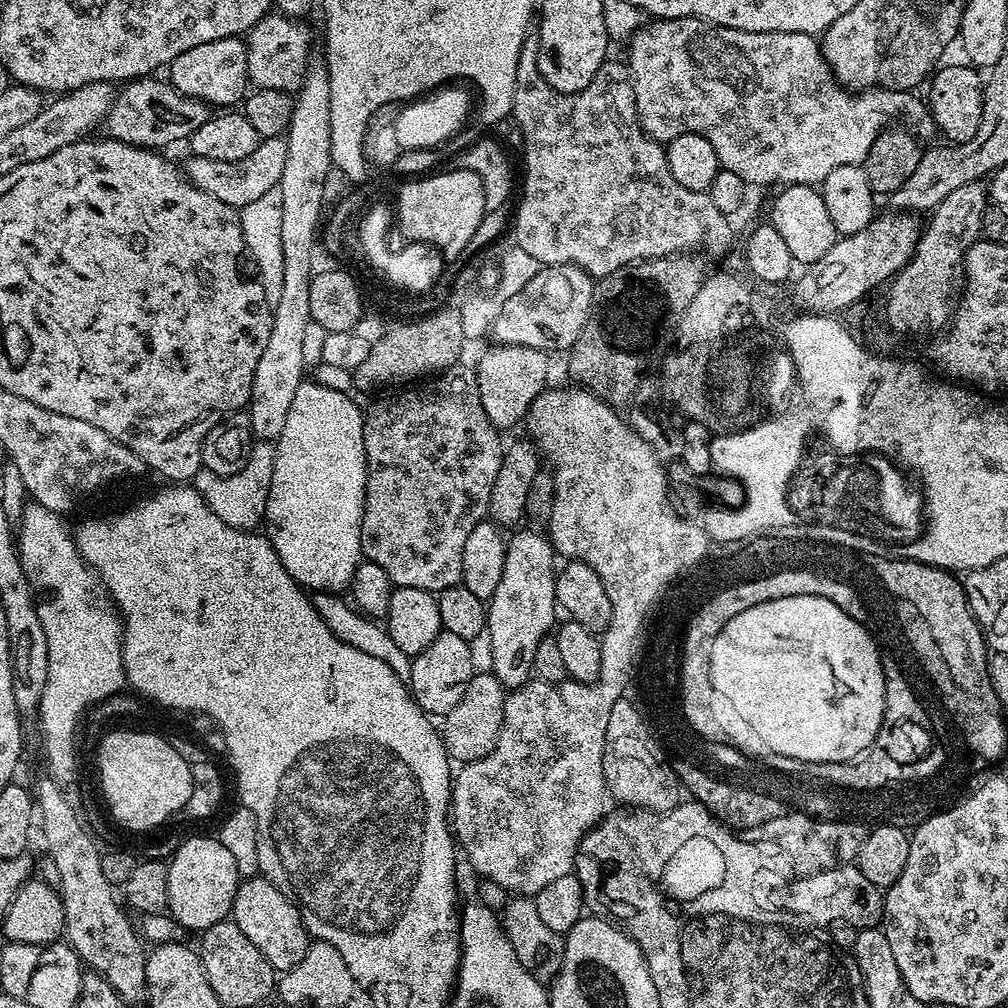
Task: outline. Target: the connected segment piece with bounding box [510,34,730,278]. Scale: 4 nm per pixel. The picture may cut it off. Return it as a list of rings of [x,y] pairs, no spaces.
[[[529,34],[524,38],[524,46],[520,51],[518,60],[518,70],[516,71],[516,92],[512,95],[511,119],[516,119],[516,124],[520,127],[520,136],[524,139],[524,197],[520,200],[520,205],[516,208],[516,240],[515,247],[526,250],[533,258],[538,258],[542,266],[550,264],[576,264],[582,271],[588,273],[593,278],[603,278],[609,276],[611,272],[616,272],[619,268],[626,268],[630,264],[635,264],[641,260],[660,260],[664,256],[678,256],[681,254],[696,254],[701,248],[704,252],[709,252],[712,256],[720,256],[728,248],[728,224],[729,217],[722,214],[714,206],[713,200],[708,197],[707,192],[698,190],[686,190],[668,165],[668,153],[665,145],[661,141],[650,138],[645,134],[640,119],[636,113],[636,95],[632,89],[632,81],[628,74],[628,69],[623,63],[612,64],[605,62],[598,70],[598,74],[586,86],[586,90],[566,94],[559,92],[549,86],[538,70],[536,61],[536,38]]]

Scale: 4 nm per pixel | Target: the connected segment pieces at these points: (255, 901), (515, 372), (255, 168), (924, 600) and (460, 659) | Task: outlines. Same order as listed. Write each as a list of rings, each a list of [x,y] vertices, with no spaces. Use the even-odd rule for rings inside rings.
[[[248,878],[236,889],[236,900],[232,904],[231,919],[262,950],[266,962],[280,974],[289,972],[306,954],[310,943],[310,933],[300,919],[300,911],[292,905],[271,880],[263,878]]]
[[[496,346],[493,352],[485,358],[484,364],[493,368],[492,384],[481,383],[482,406],[486,410],[486,418],[498,430],[512,428],[516,423],[523,421],[528,413],[528,408],[534,403],[536,397],[545,391],[548,380],[549,357],[533,348],[522,346]]]
[[[268,138],[241,160],[234,162],[218,162],[209,156],[189,155],[186,178],[196,187],[206,190],[206,194],[214,194],[222,202],[226,202],[237,210],[246,207],[257,198],[262,198],[266,190],[277,187],[282,178],[282,170],[286,170],[287,139]]]
[[[896,558],[896,568],[900,568],[900,596],[908,596],[924,616],[928,616],[928,624],[932,624],[932,632],[936,632],[936,640],[940,640],[940,648],[944,651],[944,656],[951,664],[952,672],[956,672],[956,680],[968,688],[968,692],[976,692],[980,699],[976,702],[980,706],[990,706],[996,704],[996,695],[990,686],[990,674],[988,673],[988,658],[990,649],[986,639],[986,633],[976,621],[972,607],[968,605],[968,596],[964,593],[963,583],[954,575],[952,579],[948,577],[953,574],[947,568],[936,568],[933,564],[923,564],[918,558]]]
[[[441,631],[440,636],[426,650],[422,650],[410,660],[410,695],[416,705],[432,718],[443,718],[462,702],[466,686],[470,686],[474,675],[472,668],[473,645],[458,638],[458,634]],[[437,716],[437,717],[436,717]]]

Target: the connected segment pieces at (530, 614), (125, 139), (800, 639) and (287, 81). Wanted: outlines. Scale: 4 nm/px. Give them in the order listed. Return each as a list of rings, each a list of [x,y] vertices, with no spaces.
[[[532,526],[527,527],[521,527],[511,533],[506,544],[506,562],[502,566],[498,590],[494,590],[492,599],[486,604],[488,610],[486,640],[492,643],[490,671],[508,690],[518,689],[533,679],[538,646],[553,631],[557,623],[558,572],[555,567],[552,569],[552,556],[554,557],[552,541],[545,533],[544,536],[540,533],[543,531]]]
[[[137,78],[125,83],[124,88],[115,93],[112,109],[103,121],[107,139],[117,140],[123,144],[133,144],[136,148],[162,150],[166,144],[176,144],[187,141],[189,136],[211,120],[214,112],[204,101],[190,98],[172,87],[167,79]]]
[[[795,596],[794,598],[778,598],[770,602],[762,602],[758,606],[750,606],[750,610],[742,610],[740,616],[735,616],[730,622],[726,622],[726,626],[722,630],[722,634],[718,634],[718,638],[714,638],[714,650],[710,654],[710,674],[715,691],[725,696],[732,703],[732,708],[752,727],[752,732],[769,748],[769,753],[775,754],[777,757],[785,756],[786,758],[802,759],[812,763],[842,763],[851,762],[861,754],[868,751],[869,746],[874,742],[874,738],[878,734],[878,730],[885,723],[884,718],[884,670],[881,664],[880,650],[877,647],[876,641],[873,639],[871,632],[864,628],[854,618],[850,618],[842,610],[838,610],[838,606],[834,602],[830,602],[826,598],[818,598],[817,596]]]
[[[269,14],[248,31],[248,78],[257,89],[292,94],[304,83],[310,53],[313,51],[312,36],[306,25],[307,23],[291,20],[288,16]]]

